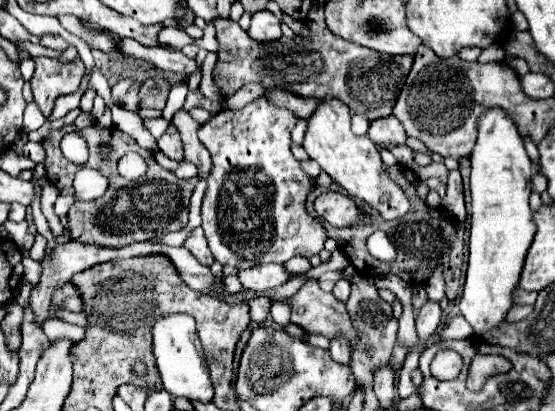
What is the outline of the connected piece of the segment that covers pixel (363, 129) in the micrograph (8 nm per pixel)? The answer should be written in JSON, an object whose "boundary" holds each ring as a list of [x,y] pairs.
{"boundary":[[[352,114],[352,132],[354,134],[358,134],[358,136],[366,134],[368,126],[370,126],[370,122],[362,114]]]}

